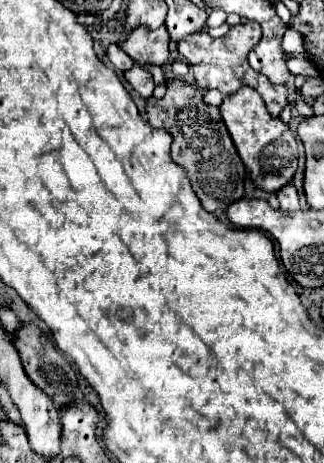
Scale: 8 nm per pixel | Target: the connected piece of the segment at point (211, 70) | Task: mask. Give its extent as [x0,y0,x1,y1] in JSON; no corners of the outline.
[177,20,287,116]

